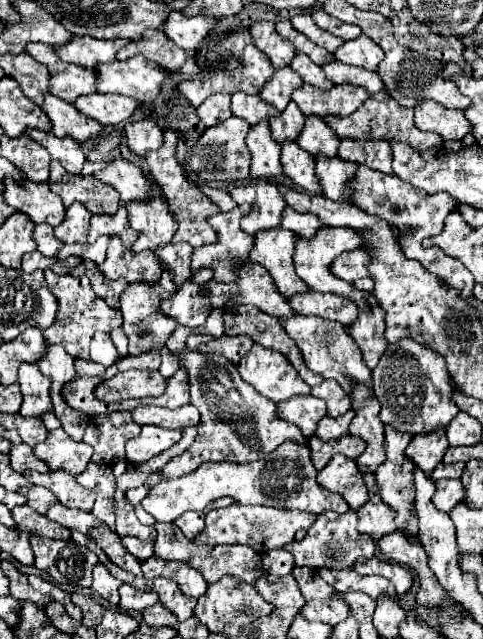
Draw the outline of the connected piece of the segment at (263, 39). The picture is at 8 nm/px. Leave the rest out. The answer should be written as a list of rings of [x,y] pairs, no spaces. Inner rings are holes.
[[[254,22],[250,26],[254,44],[270,58],[270,62],[274,64],[274,68],[282,68],[290,64],[290,58],[294,58],[294,46],[290,46],[290,40],[282,38],[276,28],[274,22]]]

